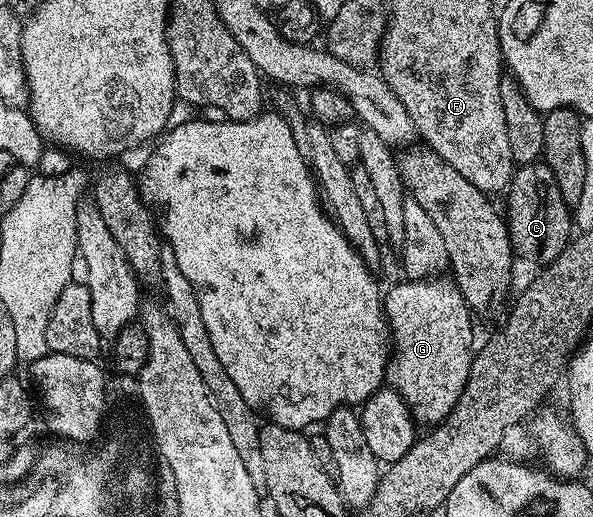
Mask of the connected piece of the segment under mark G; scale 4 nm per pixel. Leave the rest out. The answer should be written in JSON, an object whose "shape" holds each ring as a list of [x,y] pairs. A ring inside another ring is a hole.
{"shape":[[[404,279],[382,297],[390,345],[394,350],[386,381],[408,404],[412,420],[420,427],[435,427],[450,415],[454,403],[458,403],[458,395],[462,395],[466,387],[474,356],[473,314],[455,280],[440,280],[444,279]]]}

